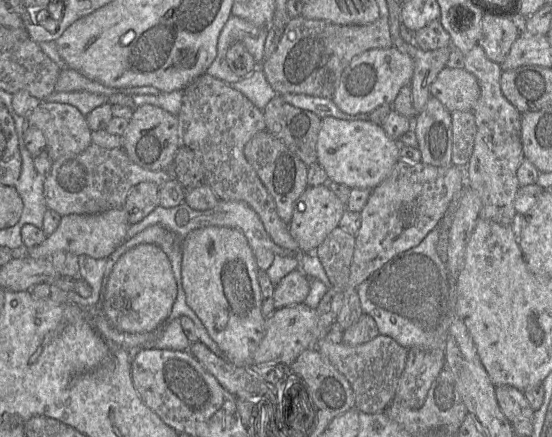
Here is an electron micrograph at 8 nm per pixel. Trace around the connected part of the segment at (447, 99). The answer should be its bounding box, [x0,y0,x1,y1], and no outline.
[430,68,480,111]

